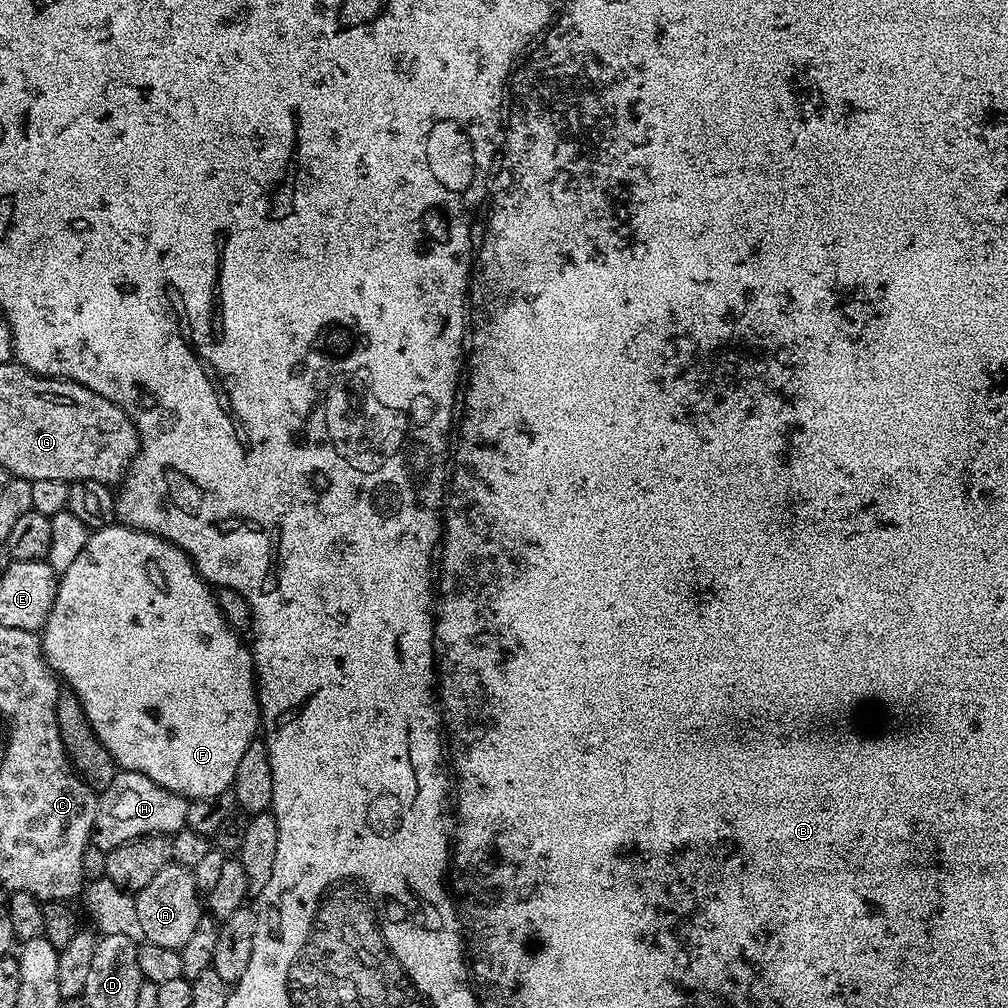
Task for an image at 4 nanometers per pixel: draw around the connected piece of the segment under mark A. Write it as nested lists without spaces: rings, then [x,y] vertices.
[[[175,862],[158,870],[158,874],[154,874],[154,878],[150,878],[148,885],[135,893],[135,897],[144,940],[154,946],[170,946],[178,950],[189,940],[202,915],[202,900],[196,891],[192,870]]]

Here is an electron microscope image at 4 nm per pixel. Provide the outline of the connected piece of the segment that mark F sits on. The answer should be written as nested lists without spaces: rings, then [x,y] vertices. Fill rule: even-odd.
[[[113,522],[106,528],[97,528],[89,535],[86,546],[82,546],[82,554],[78,554],[78,559],[70,565],[70,570],[59,577],[54,606],[42,629],[44,661],[63,681],[67,691],[72,692],[78,702],[82,702],[82,710],[86,710],[86,718],[94,734],[98,734],[98,742],[106,746],[117,769],[146,774],[146,778],[158,782],[158,786],[179,796],[187,796],[189,801],[215,800],[217,796],[225,795],[232,787],[242,753],[252,740],[257,739],[259,732],[256,731],[261,731],[262,728],[256,669],[252,667],[249,645],[240,640],[243,639],[228,625],[226,618],[222,618],[222,610],[218,610],[216,597],[208,581],[198,575],[191,558],[178,545],[171,544],[162,536],[137,528],[127,528],[119,522]]]

